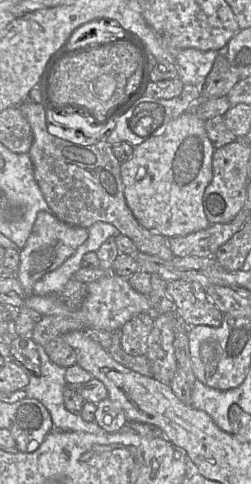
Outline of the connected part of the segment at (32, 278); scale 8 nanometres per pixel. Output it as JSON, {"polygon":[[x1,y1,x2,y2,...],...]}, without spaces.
{"polygon":[[38,212,26,245,19,252,20,263,16,272,16,278,25,294,31,296,34,284,45,274,59,268,87,238,87,228,68,225,51,212]]}

